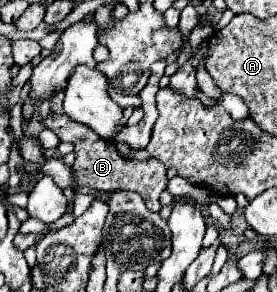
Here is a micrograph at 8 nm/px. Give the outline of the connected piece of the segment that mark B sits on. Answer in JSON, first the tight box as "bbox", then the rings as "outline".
{"bbox":[39,92,167,212],"outline":[[[57,92],[51,98],[45,98],[39,102],[39,116],[41,122],[53,130],[61,142],[73,142],[75,144],[75,162],[71,166],[73,178],[77,182],[77,186],[89,186],[93,190],[105,190],[105,192],[115,192],[115,190],[123,190],[123,192],[137,192],[143,196],[147,208],[151,212],[159,212],[159,194],[167,188],[165,184],[165,166],[153,158],[137,162],[137,160],[125,160],[119,152],[115,142],[103,140],[99,138],[99,134],[95,134],[89,126],[83,126],[75,120],[71,120],[65,112],[63,112],[63,94]]]}

